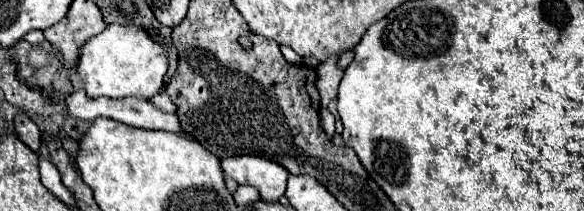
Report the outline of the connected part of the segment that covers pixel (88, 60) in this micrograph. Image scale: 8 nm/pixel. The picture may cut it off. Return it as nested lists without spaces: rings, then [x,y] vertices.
[[[117,23],[107,25],[103,33],[91,37],[85,43],[85,47],[81,49],[79,65],[77,65],[77,77],[83,81],[83,87],[85,87],[85,91],[91,99],[101,97],[101,95],[111,97],[111,99],[123,99],[123,97],[151,99],[165,85],[165,81],[163,81],[165,73],[167,73],[167,53],[165,53],[165,49],[159,43],[155,43],[155,39],[145,29],[141,29],[137,25],[121,27]]]

